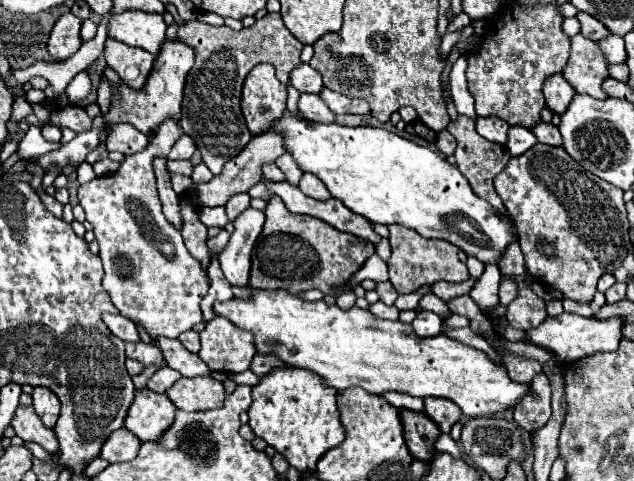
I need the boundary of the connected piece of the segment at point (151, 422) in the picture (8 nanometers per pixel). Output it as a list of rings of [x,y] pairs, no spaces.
[[[148,388],[138,390],[126,416],[126,428],[134,432],[142,442],[158,442],[172,426],[176,406],[166,394],[152,392]]]

